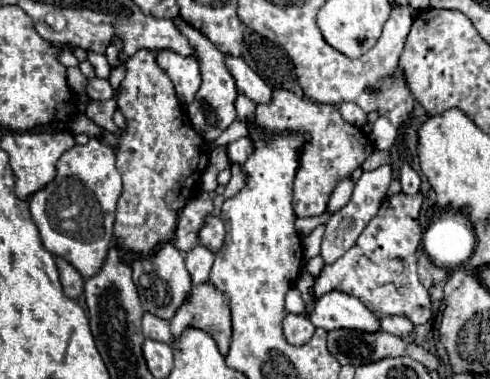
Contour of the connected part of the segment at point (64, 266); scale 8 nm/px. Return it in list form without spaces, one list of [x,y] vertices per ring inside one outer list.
[[[56,257],[56,267],[58,267],[58,273],[60,273],[60,283],[62,283],[64,295],[70,297],[70,299],[78,299],[80,293],[82,293],[82,285],[84,285],[82,275],[62,257]]]

